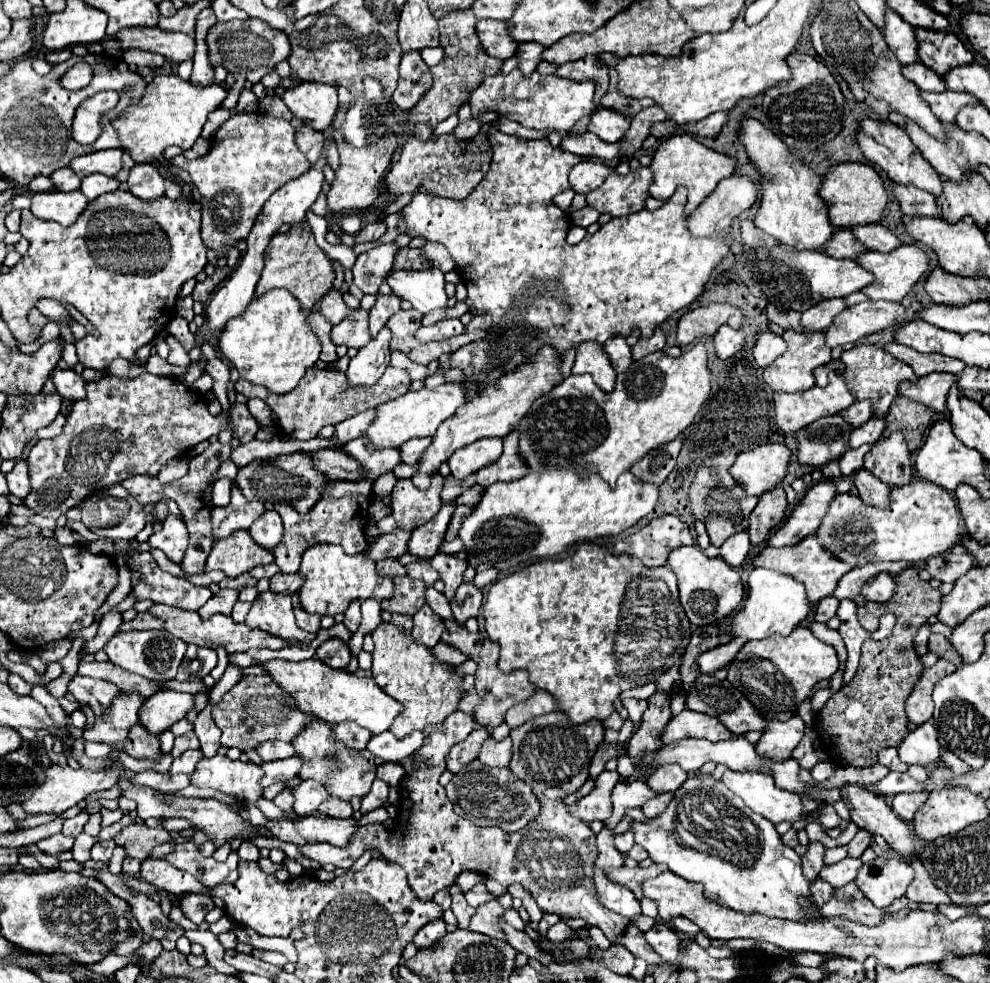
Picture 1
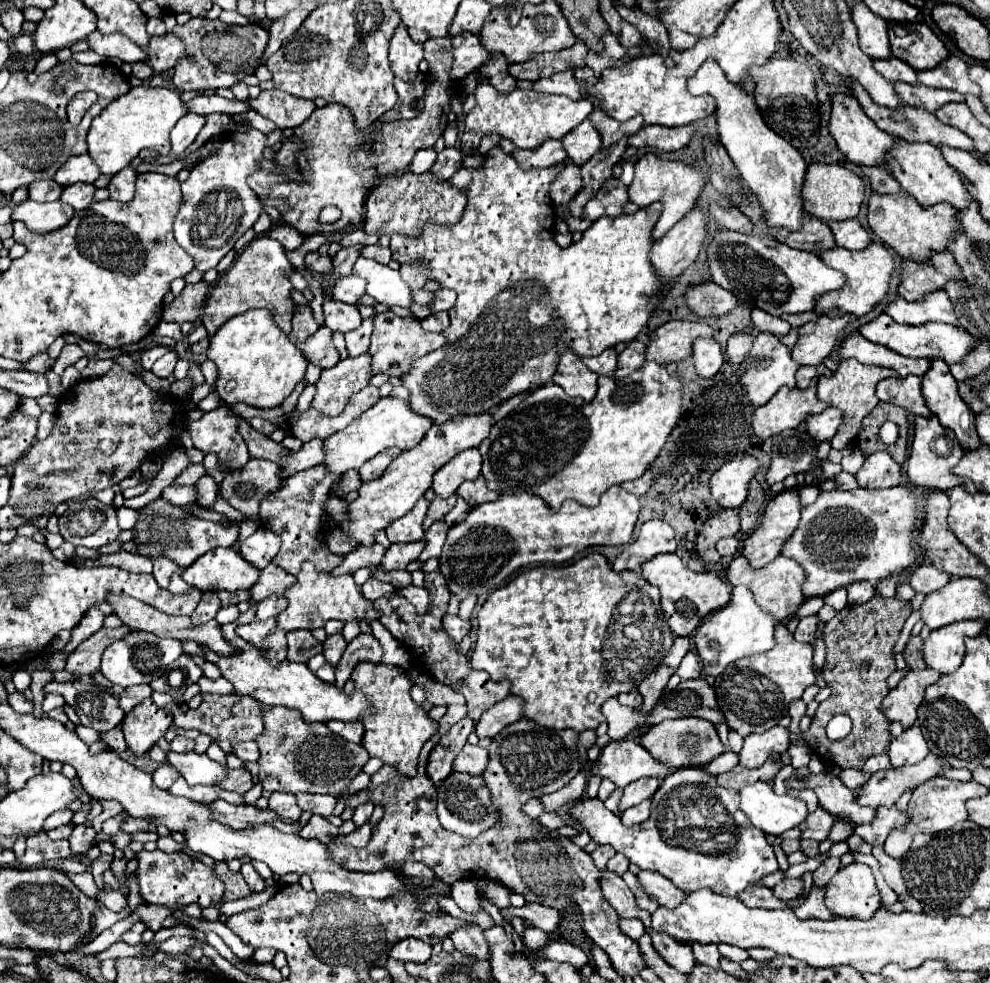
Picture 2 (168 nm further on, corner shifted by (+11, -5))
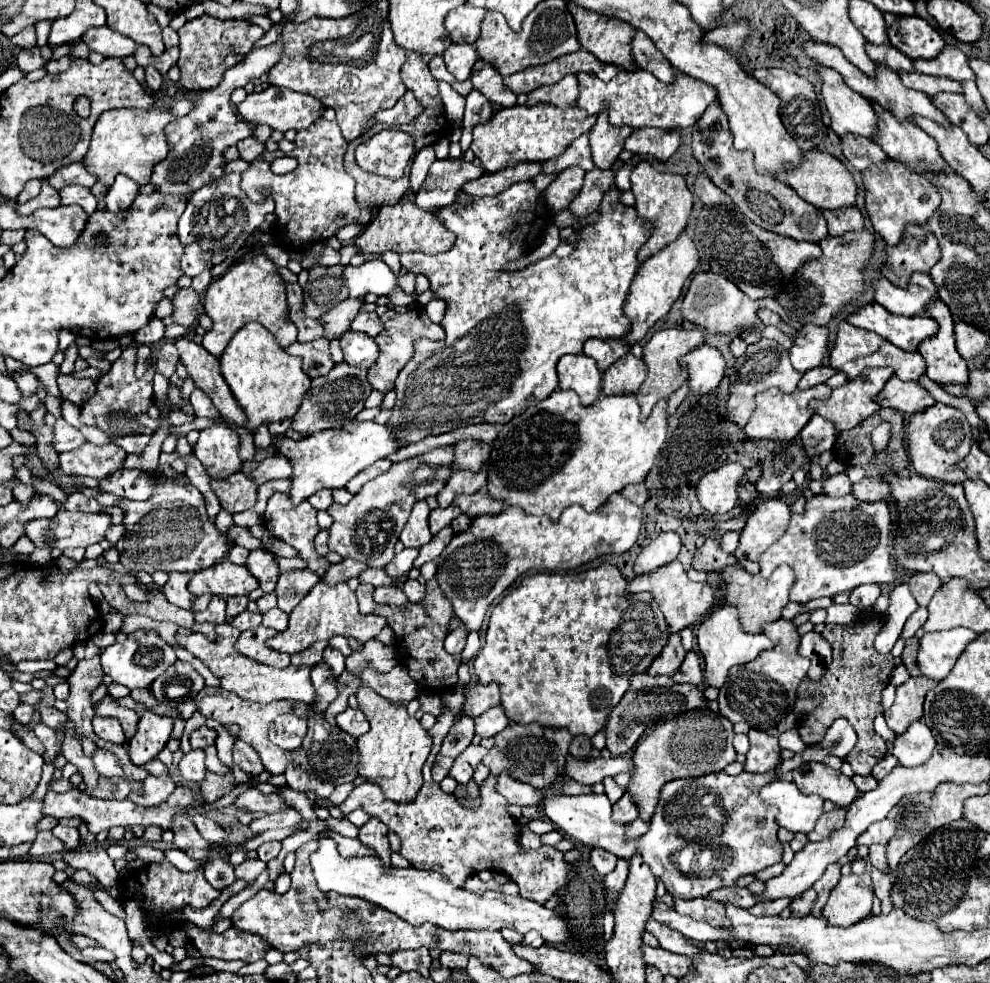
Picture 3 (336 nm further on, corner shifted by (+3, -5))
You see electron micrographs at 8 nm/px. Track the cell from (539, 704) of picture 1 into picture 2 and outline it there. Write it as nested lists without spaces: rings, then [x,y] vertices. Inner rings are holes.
[[[508,696],[500,702],[496,702],[488,712],[484,712],[484,716],[480,716],[480,720],[476,722],[476,734],[478,738],[486,738],[486,736],[496,736],[504,726],[514,724],[516,720],[522,718],[522,704],[524,700],[518,696]]]

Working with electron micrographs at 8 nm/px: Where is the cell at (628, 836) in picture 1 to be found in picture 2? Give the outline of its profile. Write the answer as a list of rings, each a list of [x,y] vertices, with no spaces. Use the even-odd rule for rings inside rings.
[[[598,846],[598,848],[592,852],[592,858],[594,858],[594,862],[596,862],[596,866],[598,866],[600,870],[606,870],[606,862],[608,862],[614,854],[616,854],[616,852],[614,852],[612,846]]]

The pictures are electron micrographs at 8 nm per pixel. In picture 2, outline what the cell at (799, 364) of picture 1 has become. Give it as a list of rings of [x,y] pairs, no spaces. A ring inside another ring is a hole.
[[[760,332],[754,338],[750,354],[744,358],[744,364],[740,364],[740,368],[738,368],[738,380],[740,380],[742,390],[748,396],[748,404],[752,404],[752,408],[764,406],[776,394],[778,388],[782,388],[782,386],[794,388],[796,386],[794,374],[798,368],[800,368],[800,364],[796,364],[790,358],[790,350],[774,334]]]

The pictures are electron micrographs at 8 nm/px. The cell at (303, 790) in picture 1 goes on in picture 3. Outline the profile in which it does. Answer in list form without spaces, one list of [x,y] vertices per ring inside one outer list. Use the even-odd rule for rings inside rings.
[[[286,808],[286,810],[274,812],[274,814],[264,814],[258,820],[252,820],[250,830],[252,832],[264,832],[268,828],[290,828],[290,826],[296,826],[300,822],[302,822],[300,812],[296,808]]]

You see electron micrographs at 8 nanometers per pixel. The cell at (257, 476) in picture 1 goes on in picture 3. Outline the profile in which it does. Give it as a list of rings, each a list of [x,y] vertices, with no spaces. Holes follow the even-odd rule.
[[[236,472],[228,480],[212,480],[212,488],[216,488],[222,506],[232,514],[250,510],[256,504],[258,484],[246,472]]]

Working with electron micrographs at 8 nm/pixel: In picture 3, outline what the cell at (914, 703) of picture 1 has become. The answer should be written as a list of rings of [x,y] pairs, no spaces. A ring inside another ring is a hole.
[[[912,676],[904,684],[896,688],[896,700],[894,704],[884,712],[884,718],[888,726],[896,732],[902,734],[914,720],[922,718],[922,704],[924,696],[930,688],[934,688],[938,682],[926,676]]]

